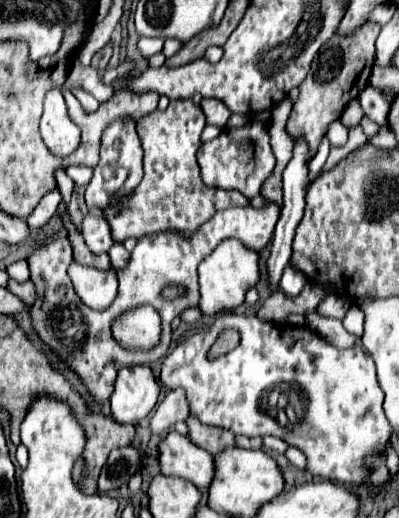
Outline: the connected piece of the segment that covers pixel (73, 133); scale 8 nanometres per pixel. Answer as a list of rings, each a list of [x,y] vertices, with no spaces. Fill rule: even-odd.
[[[50,91],[44,101],[44,115],[40,121],[40,133],[46,147],[58,155],[70,155],[80,144],[80,129],[68,117],[62,91]]]

